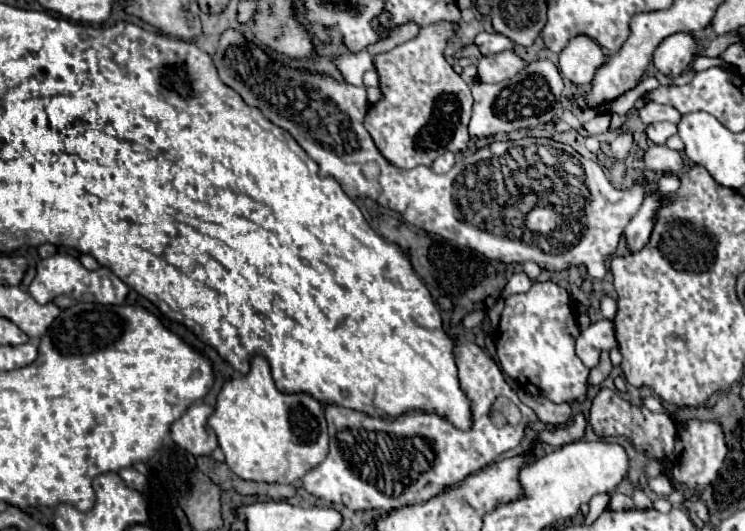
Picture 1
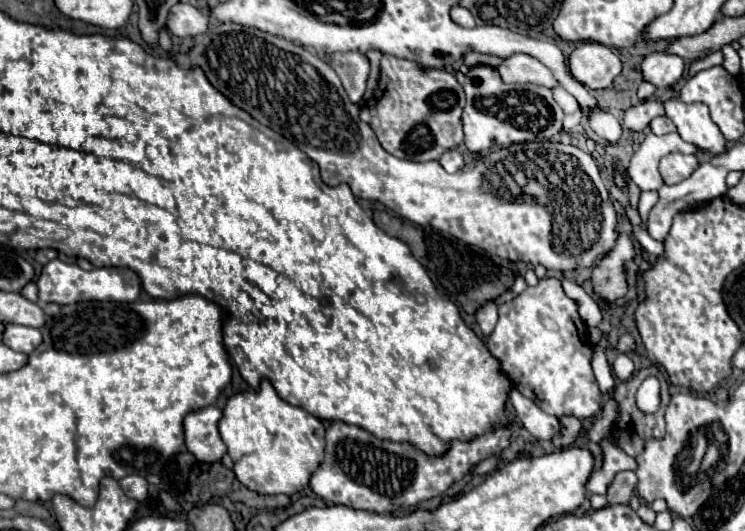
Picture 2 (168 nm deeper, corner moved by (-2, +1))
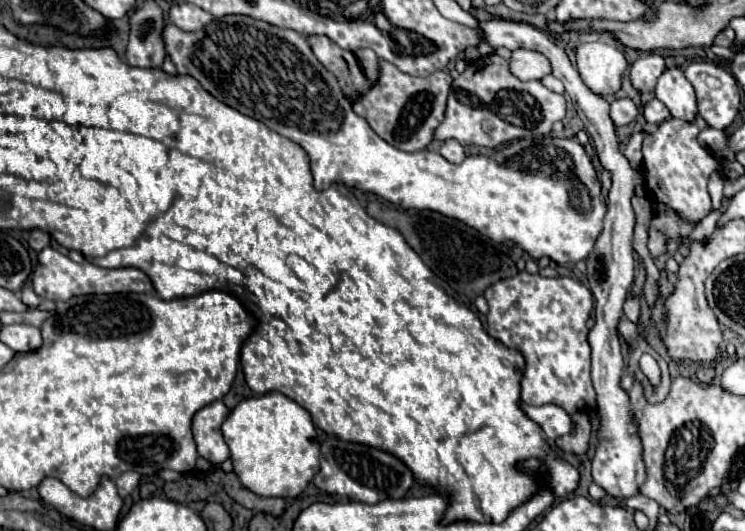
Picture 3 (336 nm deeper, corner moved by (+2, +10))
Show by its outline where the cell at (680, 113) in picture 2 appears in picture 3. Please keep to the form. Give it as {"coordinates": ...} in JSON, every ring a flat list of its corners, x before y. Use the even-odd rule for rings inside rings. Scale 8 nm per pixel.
{"coordinates":[[668,67,656,85,656,97,668,107,672,117,690,121,696,115,696,95,694,87,684,77,682,67]]}

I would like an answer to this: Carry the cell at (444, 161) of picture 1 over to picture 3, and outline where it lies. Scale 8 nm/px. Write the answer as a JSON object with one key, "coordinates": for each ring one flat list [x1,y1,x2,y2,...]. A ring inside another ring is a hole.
{"coordinates":[[456,139,444,141,442,147,440,147,440,155,442,155,444,159,448,159,450,163,460,163,460,161,464,161,464,157,466,157,464,147,462,147]]}

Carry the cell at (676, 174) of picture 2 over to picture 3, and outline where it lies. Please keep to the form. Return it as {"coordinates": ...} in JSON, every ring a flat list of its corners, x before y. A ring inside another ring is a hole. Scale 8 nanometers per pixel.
{"coordinates":[[664,121,654,133,644,137,642,143,642,165,646,167,644,189,654,197,648,197,652,203,662,203,672,209,680,219,688,223,698,223,710,213,710,195,708,195,708,177,714,171,720,171,720,163,716,157,706,151,698,141,696,133,700,129,696,123,686,121]]}

